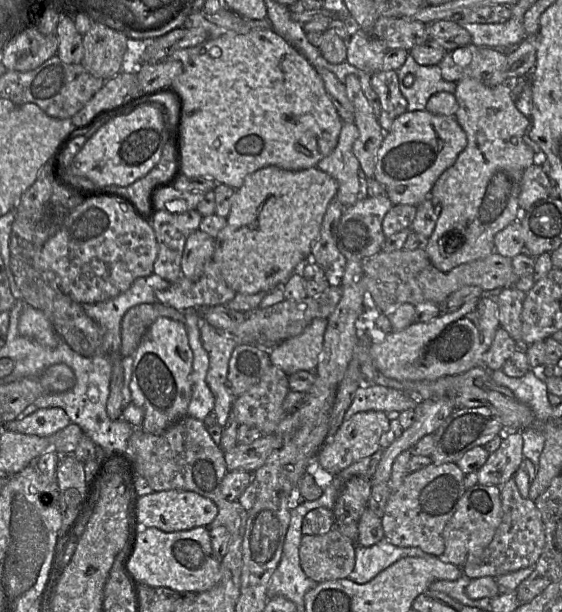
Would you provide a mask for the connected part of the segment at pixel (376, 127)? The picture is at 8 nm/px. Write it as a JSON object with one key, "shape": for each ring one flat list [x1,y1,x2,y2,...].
{"shape":[[349,74,344,83,347,97,354,107,354,123,359,133,353,145,353,153,359,161,365,178,373,178,377,152,386,132,381,128,372,106,362,91,358,75]]}

